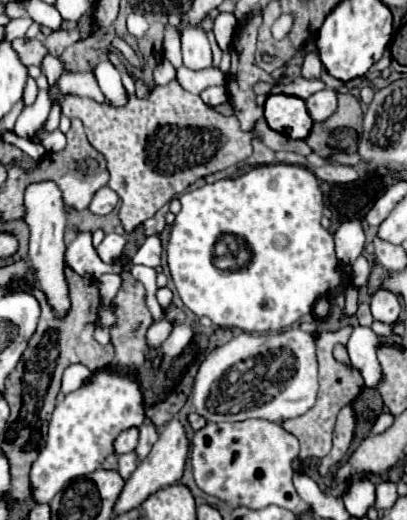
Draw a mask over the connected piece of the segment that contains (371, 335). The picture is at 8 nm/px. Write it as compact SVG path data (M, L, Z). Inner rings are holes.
M357 326L347 344L353 368L361 372L365 386L371 390L375 390L383 382L383 370L375 354L377 344L379 344L379 336L367 326Z

